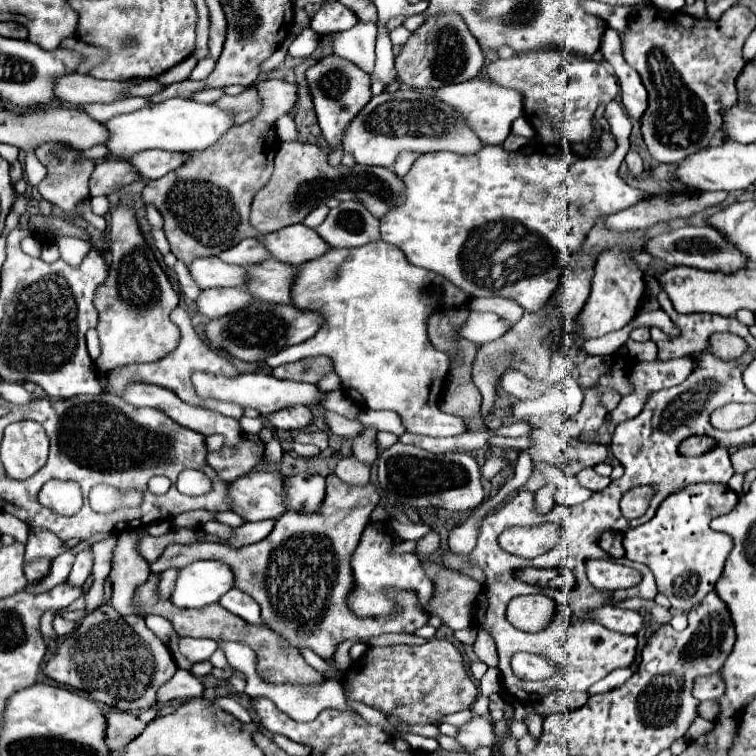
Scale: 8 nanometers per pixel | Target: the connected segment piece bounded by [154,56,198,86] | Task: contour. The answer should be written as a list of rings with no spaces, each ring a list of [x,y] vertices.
[[[188,56],[186,60],[182,60],[180,64],[176,64],[176,66],[170,68],[170,70],[166,70],[164,74],[156,76],[154,80],[160,82],[160,84],[164,84],[164,86],[174,84],[174,82],[182,82],[182,80],[186,80],[186,78],[190,76],[190,72],[192,72],[192,68],[196,66],[196,62],[198,62],[196,56]]]

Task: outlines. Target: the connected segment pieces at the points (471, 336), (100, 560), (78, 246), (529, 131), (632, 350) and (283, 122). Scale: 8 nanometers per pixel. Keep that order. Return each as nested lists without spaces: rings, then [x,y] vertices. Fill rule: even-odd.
[[[470,312],[466,322],[458,326],[458,334],[474,344],[486,344],[500,338],[510,326],[492,312]]]
[[[118,536],[104,538],[96,544],[92,544],[92,554],[94,554],[94,568],[92,568],[92,578],[94,582],[102,582],[108,578],[110,568],[112,568],[112,552],[118,544]]]
[[[60,236],[56,240],[56,244],[60,248],[62,260],[68,262],[68,264],[72,264],[72,266],[78,266],[84,260],[86,252],[90,250],[90,242],[84,242],[84,240],[72,238],[72,236]]]
[[[518,118],[518,120],[512,124],[512,134],[532,138],[532,136],[534,136],[534,128],[528,124],[528,120],[526,120],[526,118]]]
[[[628,340],[626,342],[626,350],[636,360],[646,360],[646,362],[654,362],[656,360],[656,344],[652,340],[648,340],[648,342]]]
[[[282,116],[276,122],[276,132],[282,140],[298,140],[298,130],[294,126],[294,120],[290,120],[288,116]]]

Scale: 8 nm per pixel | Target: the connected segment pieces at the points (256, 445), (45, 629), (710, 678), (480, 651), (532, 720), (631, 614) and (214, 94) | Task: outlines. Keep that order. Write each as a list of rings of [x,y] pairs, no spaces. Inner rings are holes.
[[[246,436],[236,448],[222,448],[220,452],[212,452],[206,456],[208,466],[216,470],[220,480],[232,482],[244,472],[250,472],[262,460],[264,444],[258,436]]]
[[[48,610],[48,612],[44,612],[44,616],[40,618],[40,632],[42,632],[42,636],[44,638],[56,638],[56,634],[52,632],[52,620],[54,620],[54,616],[56,616],[58,612],[54,610]]]
[[[714,672],[714,674],[708,674],[708,676],[696,678],[692,694],[698,700],[718,700],[718,698],[724,696],[724,690],[726,690],[726,684],[724,684],[722,674]]]
[[[478,628],[478,638],[474,642],[474,652],[476,656],[486,662],[488,666],[496,666],[498,664],[498,654],[496,654],[496,644],[494,638],[488,634],[488,630]]]
[[[532,714],[532,716],[526,720],[526,726],[528,726],[532,738],[540,738],[540,734],[542,734],[542,720],[544,720],[544,718],[542,718],[540,714]]]
[[[616,606],[600,608],[596,614],[588,616],[586,620],[596,620],[598,624],[604,624],[606,628],[612,628],[622,634],[638,634],[646,626],[644,618],[636,610],[626,610]]]
[[[218,88],[218,90],[200,90],[200,92],[192,94],[190,98],[192,98],[192,100],[196,100],[196,102],[204,102],[204,104],[212,104],[212,102],[216,102],[216,100],[218,100],[220,96],[222,96],[222,90]]]

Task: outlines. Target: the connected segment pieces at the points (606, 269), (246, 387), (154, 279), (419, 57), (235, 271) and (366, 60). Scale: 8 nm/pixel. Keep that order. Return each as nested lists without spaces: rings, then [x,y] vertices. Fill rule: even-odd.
[[[616,252],[600,254],[596,260],[596,274],[592,278],[590,296],[588,296],[584,308],[580,310],[580,314],[576,316],[574,324],[570,326],[568,334],[572,338],[588,340],[588,338],[600,338],[604,334],[616,332],[636,316],[642,298],[644,298],[642,270],[630,260],[630,256],[616,254]]]
[[[192,372],[192,384],[194,390],[200,398],[212,398],[212,400],[222,400],[222,402],[232,402],[242,408],[254,408],[260,414],[276,412],[280,408],[304,404],[320,404],[322,392],[306,382],[288,382],[288,380],[278,380],[272,374],[238,374],[238,376],[220,376],[220,374],[210,374],[210,372]]]
[[[126,206],[112,210],[110,222],[110,254],[112,264],[108,278],[98,286],[94,306],[98,312],[98,338],[102,354],[96,360],[96,368],[104,374],[122,364],[148,364],[158,362],[170,354],[180,340],[178,328],[170,322],[170,312],[178,306],[178,294],[172,290],[164,270],[158,266],[152,250],[148,250],[134,212]],[[132,360],[132,362],[110,362]]]
[[[442,12],[428,16],[420,28],[412,32],[408,42],[400,48],[396,56],[398,82],[410,88],[442,88],[446,84],[466,82],[480,74],[484,66],[484,54],[470,34],[464,18],[456,12]]]
[[[196,258],[190,266],[190,276],[194,282],[204,288],[216,288],[216,286],[242,286],[246,280],[246,270],[242,266],[224,264],[222,260],[212,258]]]
[[[358,22],[354,28],[334,34],[330,38],[330,44],[338,56],[354,62],[368,76],[372,76],[376,58],[374,40],[376,40],[376,22]]]

